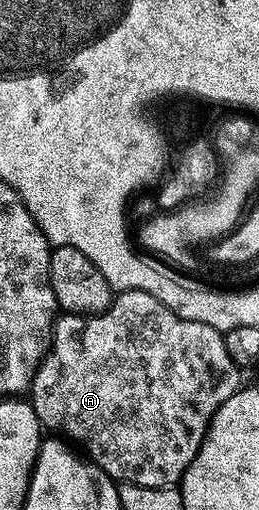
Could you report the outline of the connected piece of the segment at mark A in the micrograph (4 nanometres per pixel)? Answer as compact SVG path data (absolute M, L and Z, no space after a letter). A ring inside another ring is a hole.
M136 288L130 292L117 292L106 312L98 312L92 316L61 314L56 317L51 347L46 351L40 366L37 367L37 373L31 385L31 393L33 392L31 403L42 429L49 431L50 428L53 431L50 433L64 434L74 445L82 444L77 446L84 449L93 463L98 464L112 480L144 488L171 488L180 485L181 475L187 470L187 466L191 466L195 454L199 454L201 443L209 433L209 423L213 421L214 414L223 406L223 402L227 402L227 398L231 398L242 387L241 376L243 376L242 369L238 368L231 354L227 354L225 337L222 333L203 322L195 322L175 314L166 304L159 302L159 298L140 292Z

